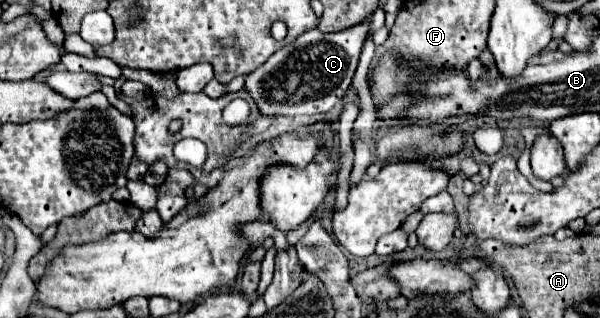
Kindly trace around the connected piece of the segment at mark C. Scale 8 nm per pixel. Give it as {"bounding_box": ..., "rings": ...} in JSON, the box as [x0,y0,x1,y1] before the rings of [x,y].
{"bounding_box":[245,17,371,117],"rings":[[[371,17],[339,33],[307,31],[299,35],[295,43],[289,43],[273,53],[261,67],[255,69],[255,73],[249,73],[245,79],[245,89],[255,99],[259,113],[265,117],[299,117],[327,113],[349,91],[369,29]]]}

